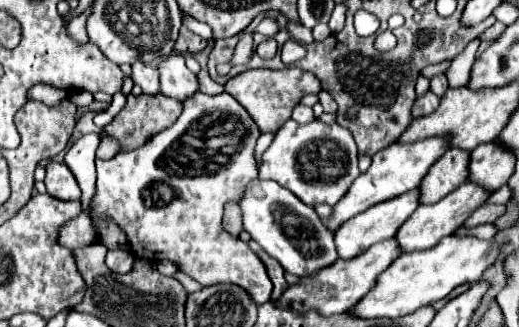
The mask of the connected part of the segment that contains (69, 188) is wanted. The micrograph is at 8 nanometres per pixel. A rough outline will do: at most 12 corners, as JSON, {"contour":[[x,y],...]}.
{"contour":[[64,163],[46,165],[46,189],[58,199],[80,199]]}

